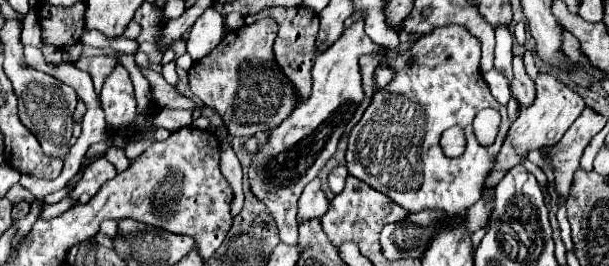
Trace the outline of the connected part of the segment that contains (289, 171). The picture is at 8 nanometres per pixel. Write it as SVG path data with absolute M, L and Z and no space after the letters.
M355 19L355 23L345 29L345 33L339 37L339 41L329 47L325 53L321 53L313 65L313 89L307 101L303 101L303 105L299 105L277 129L271 131L267 145L257 149L257 153L251 159L251 167L249 167L249 185L253 195L263 201L269 209L269 213L273 215L281 241L287 245L295 245L297 243L297 201L299 195L303 191L303 187L315 179L319 175L319 171L323 169L323 165L331 159L331 155L337 149L339 137L347 125L347 121L351 119L353 111L357 109L357 105L363 101L363 91L361 91L361 77L359 77L359 57L365 53L377 53L379 45L375 45L365 29L363 29L363 21Z

